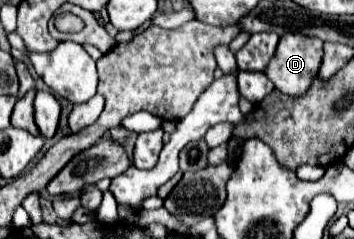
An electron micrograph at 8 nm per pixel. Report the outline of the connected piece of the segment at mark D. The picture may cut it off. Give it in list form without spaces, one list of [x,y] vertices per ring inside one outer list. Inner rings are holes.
[[[283,35],[279,39],[275,59],[271,59],[271,67],[267,67],[265,75],[281,93],[289,97],[301,97],[307,93],[313,79],[317,77],[321,57],[321,39],[303,35]]]

